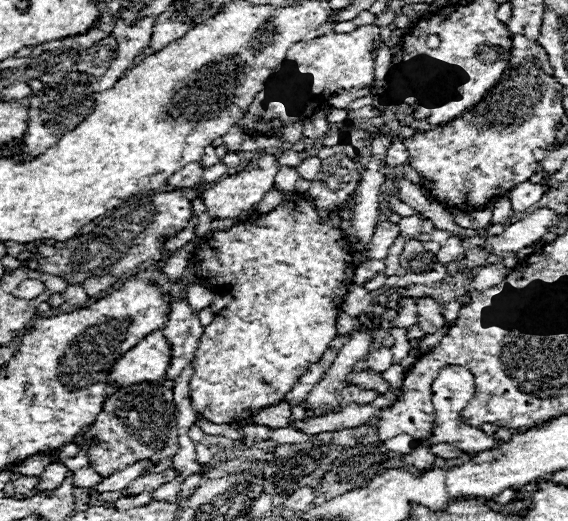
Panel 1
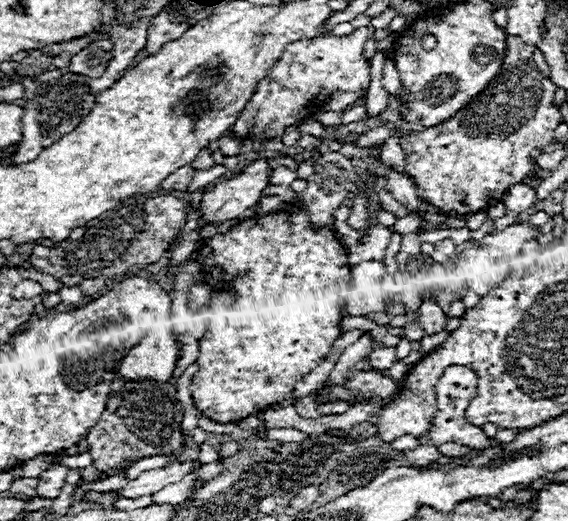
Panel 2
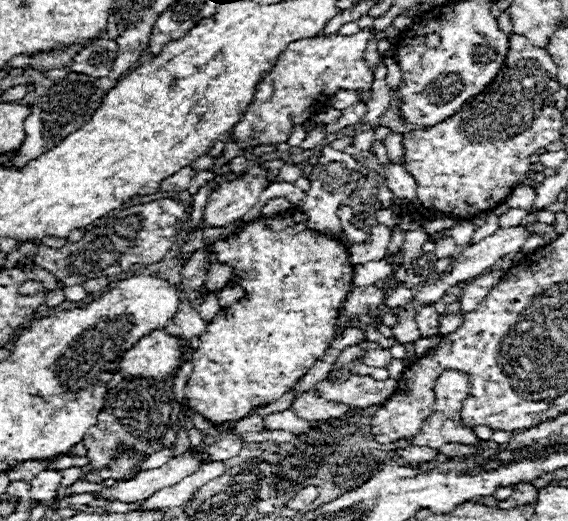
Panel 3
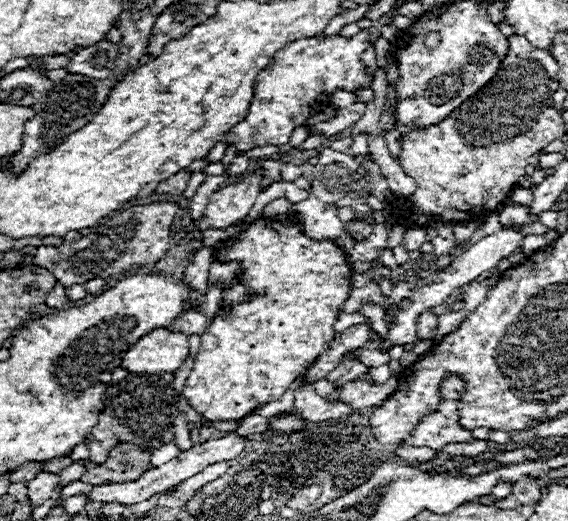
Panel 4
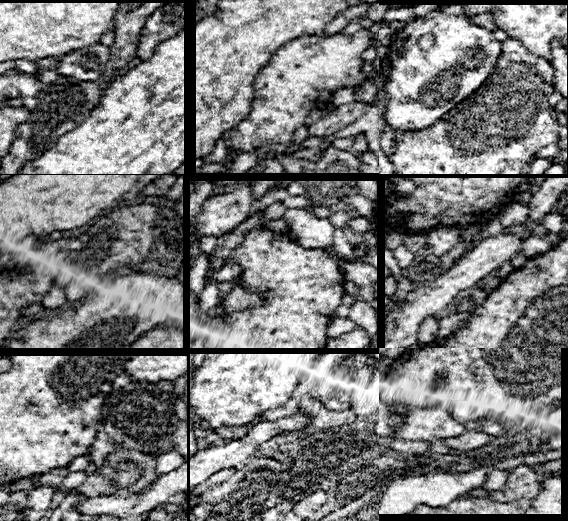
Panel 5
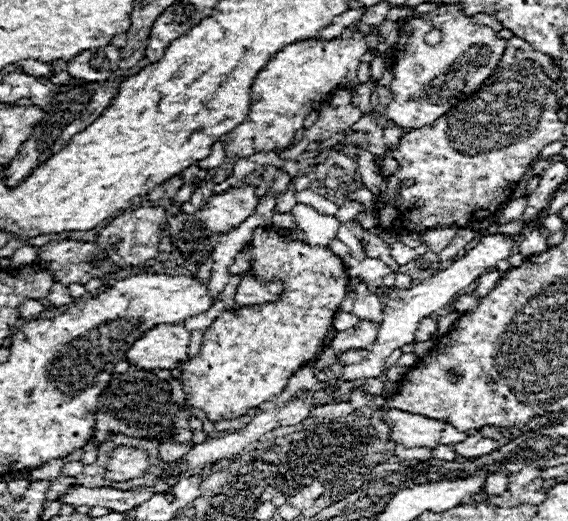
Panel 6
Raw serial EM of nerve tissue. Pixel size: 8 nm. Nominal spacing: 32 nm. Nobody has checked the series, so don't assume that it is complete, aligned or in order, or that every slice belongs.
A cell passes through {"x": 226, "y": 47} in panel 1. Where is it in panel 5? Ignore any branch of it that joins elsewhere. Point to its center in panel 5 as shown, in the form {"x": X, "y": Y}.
{"x": 160, "y": 114}

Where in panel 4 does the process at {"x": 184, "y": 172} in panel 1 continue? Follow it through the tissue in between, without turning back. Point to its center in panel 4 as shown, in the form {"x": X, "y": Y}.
{"x": 177, "y": 184}

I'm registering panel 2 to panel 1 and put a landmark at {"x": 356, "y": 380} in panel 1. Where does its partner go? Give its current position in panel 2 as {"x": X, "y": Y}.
{"x": 360, "y": 379}

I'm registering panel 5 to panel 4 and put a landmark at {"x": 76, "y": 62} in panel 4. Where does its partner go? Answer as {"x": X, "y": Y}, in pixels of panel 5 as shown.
{"x": 66, "y": 63}

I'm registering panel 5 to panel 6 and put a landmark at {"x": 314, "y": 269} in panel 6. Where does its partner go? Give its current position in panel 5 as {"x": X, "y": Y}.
{"x": 308, "y": 275}

